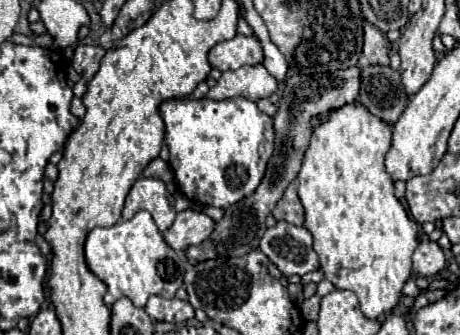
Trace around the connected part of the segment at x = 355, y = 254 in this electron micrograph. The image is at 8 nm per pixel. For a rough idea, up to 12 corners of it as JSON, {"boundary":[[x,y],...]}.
{"boundary":[[312,119],[298,173],[320,269],[388,315],[418,225],[384,169],[392,125]]}

